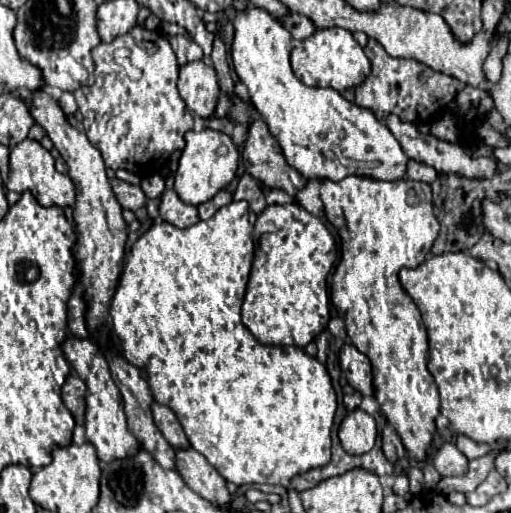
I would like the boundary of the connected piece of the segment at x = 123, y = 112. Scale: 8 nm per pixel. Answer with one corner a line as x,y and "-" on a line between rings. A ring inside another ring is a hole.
137,25
113,43
97,45
93,61
95,83
75,93
89,141
101,151
105,165
115,171
127,169
137,177
161,173
169,157
185,149
185,133
193,129
193,115
177,91
179,65
167,37

